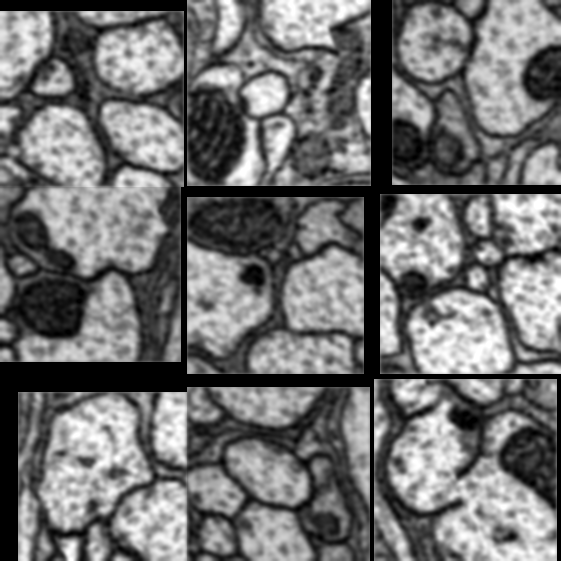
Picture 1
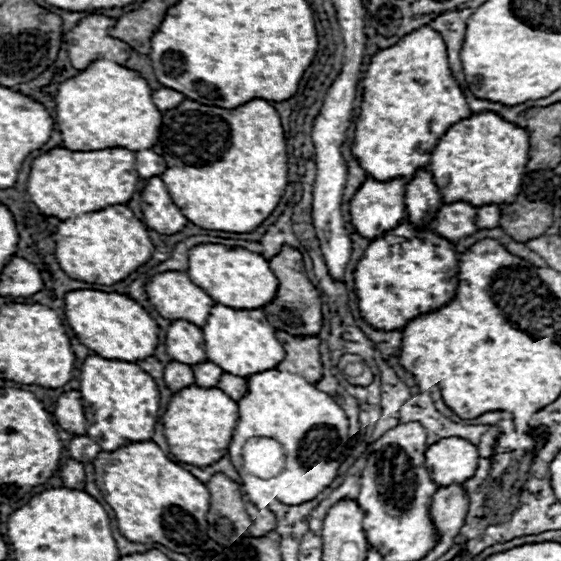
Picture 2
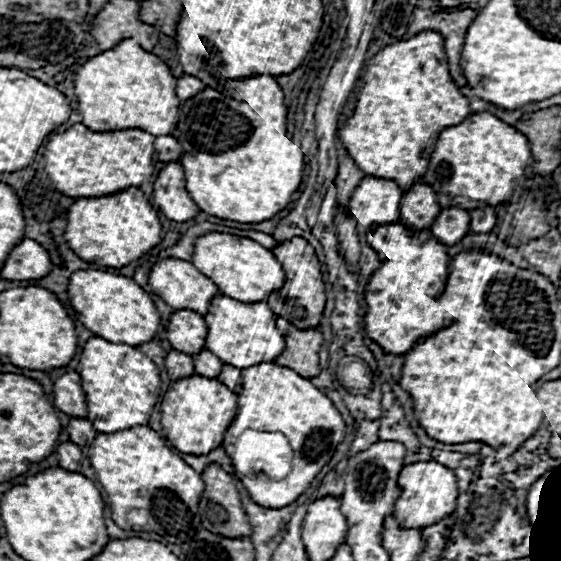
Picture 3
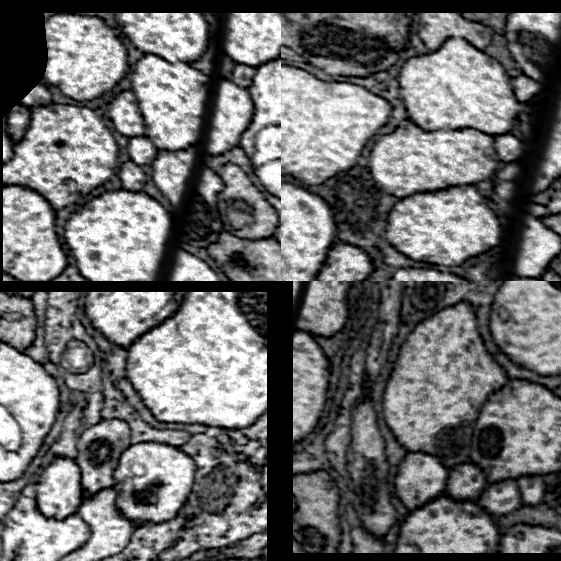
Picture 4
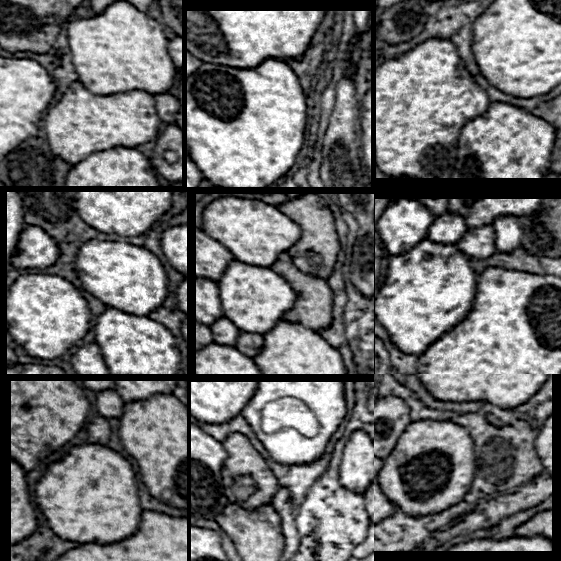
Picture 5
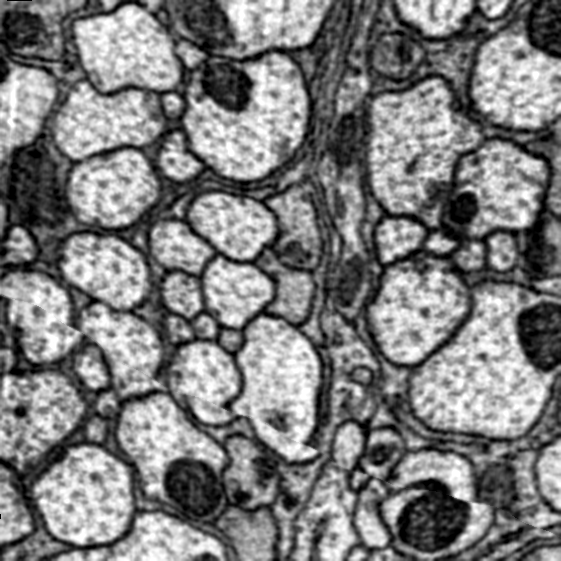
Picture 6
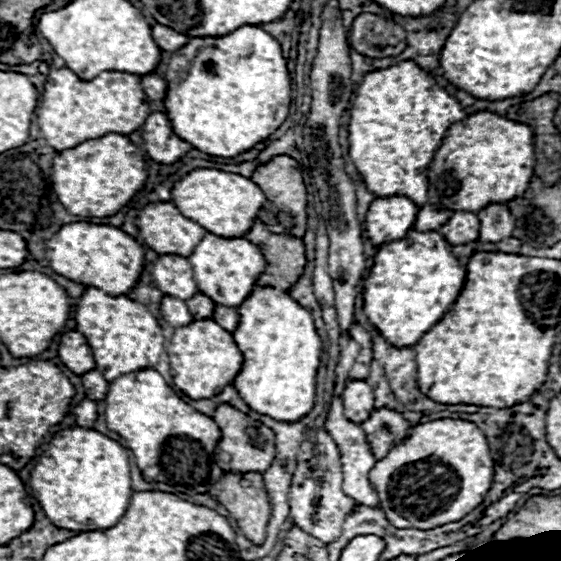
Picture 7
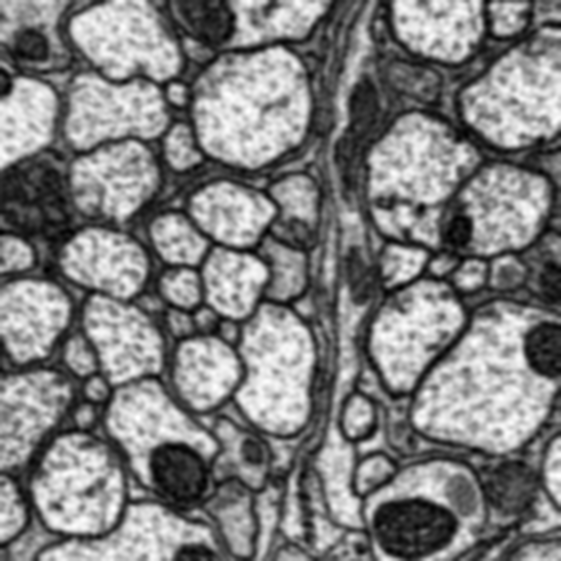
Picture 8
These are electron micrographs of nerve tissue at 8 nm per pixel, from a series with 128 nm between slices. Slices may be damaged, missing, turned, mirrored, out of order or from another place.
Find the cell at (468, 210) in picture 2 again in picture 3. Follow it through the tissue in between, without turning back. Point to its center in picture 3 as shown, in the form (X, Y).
(453, 224)

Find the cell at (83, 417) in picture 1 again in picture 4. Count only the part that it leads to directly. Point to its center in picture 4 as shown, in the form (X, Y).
(443, 373)

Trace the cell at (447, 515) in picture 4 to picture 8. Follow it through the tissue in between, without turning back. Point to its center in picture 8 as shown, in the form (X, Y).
(417, 324)

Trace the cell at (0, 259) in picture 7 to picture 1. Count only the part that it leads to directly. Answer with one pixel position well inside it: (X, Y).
(55, 78)

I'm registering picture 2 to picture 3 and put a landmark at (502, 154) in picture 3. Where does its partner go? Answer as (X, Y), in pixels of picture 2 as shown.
(501, 161)

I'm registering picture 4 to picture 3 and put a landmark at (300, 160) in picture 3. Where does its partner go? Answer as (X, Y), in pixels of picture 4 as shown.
(324, 403)

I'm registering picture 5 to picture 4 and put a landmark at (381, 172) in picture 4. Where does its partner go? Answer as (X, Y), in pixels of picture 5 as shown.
(57, 143)

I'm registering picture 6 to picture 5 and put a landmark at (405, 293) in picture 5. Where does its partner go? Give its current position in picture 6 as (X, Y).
(399, 295)

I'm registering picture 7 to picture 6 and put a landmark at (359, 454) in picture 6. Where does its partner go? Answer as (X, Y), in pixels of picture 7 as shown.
(369, 427)

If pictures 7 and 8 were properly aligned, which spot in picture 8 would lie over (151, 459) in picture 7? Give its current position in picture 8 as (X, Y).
(148, 473)

